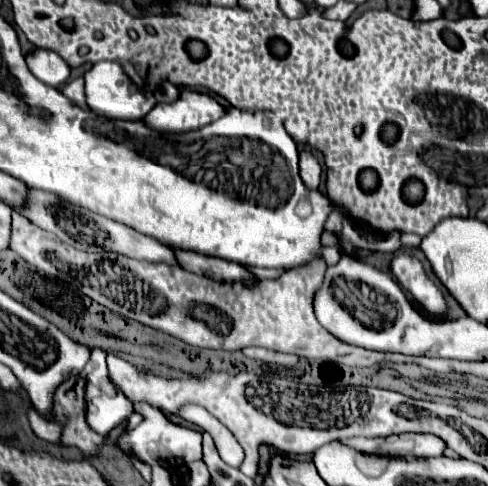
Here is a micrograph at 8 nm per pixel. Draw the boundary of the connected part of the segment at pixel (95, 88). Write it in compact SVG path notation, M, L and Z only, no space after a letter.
M96 63L92 69L84 75L86 79L86 97L92 109L96 113L104 113L104 117L120 117L120 119L142 119L154 105L156 99L152 95L146 95L134 83L124 75L122 71L114 71L110 63Z

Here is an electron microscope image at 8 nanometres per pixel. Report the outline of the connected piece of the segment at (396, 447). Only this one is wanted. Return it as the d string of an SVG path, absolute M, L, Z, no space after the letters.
M402 433L380 439L354 437L354 439L344 439L344 443L364 453L388 455L388 457L440 457L446 449L444 441L440 441L440 437L430 433Z

